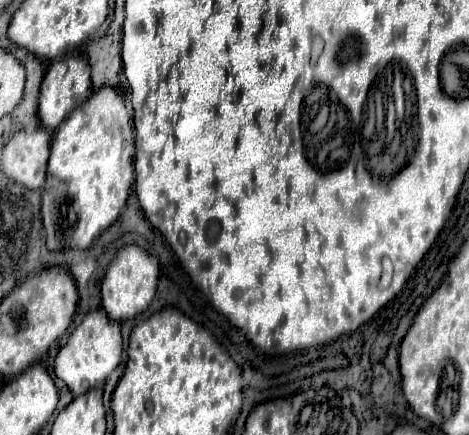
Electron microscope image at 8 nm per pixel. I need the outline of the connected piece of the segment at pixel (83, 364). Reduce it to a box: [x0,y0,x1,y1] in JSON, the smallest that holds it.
[54,308,122,396]

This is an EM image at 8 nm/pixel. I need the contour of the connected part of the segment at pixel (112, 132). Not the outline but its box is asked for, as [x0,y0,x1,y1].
[42,88,134,250]

